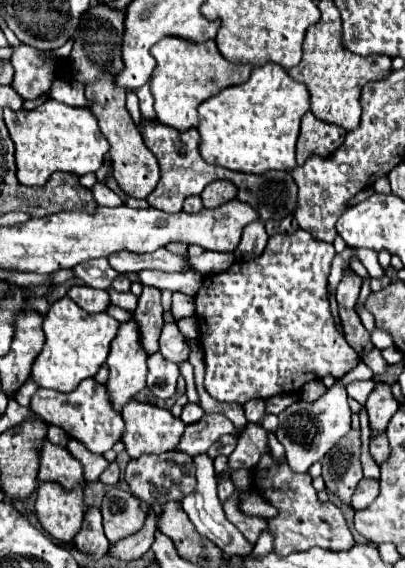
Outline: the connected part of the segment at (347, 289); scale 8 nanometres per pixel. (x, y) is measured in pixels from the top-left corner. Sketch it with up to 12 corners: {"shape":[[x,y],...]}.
{"shape":[[343,277],[337,287],[337,303],[353,309],[363,279]]}

